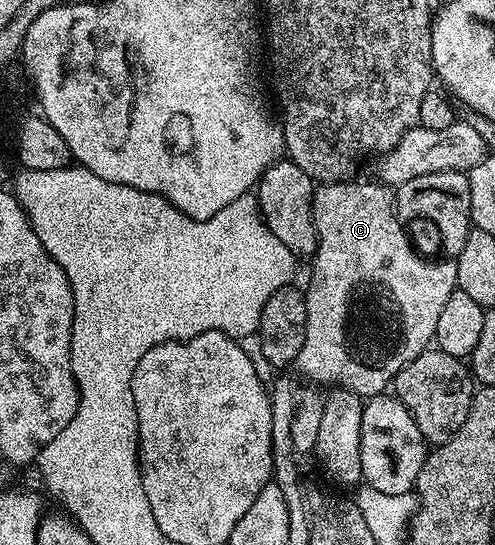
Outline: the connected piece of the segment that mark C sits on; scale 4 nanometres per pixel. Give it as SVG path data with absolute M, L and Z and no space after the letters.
M378 181L354 182L315 186L310 200L318 249L312 256L314 276L310 279L310 288L304 291L308 325L296 367L306 375L322 375L326 383L342 375L346 382L343 384L349 385L355 395L373 397L383 394L393 384L396 373L435 342L436 324L458 286L458 264L454 261L429 263L418 255L402 228L405 226L398 217L396 199L389 186Z

